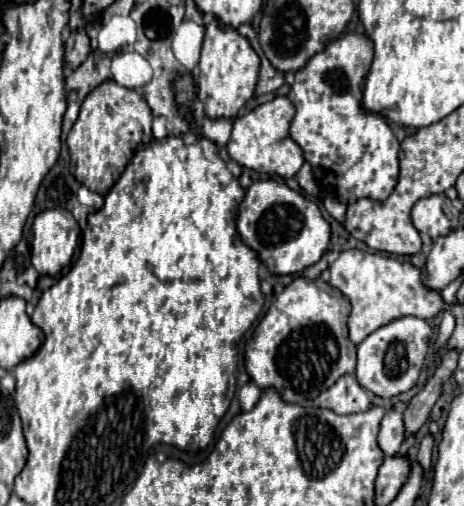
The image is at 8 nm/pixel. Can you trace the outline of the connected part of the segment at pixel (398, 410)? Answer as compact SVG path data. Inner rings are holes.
M395 403L389 413L381 421L381 431L379 431L379 445L385 455L395 455L403 443L403 409L405 403Z

